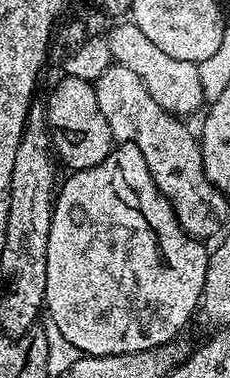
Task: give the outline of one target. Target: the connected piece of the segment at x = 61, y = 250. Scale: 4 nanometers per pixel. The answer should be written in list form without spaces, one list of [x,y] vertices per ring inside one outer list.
[[[50,225],[48,236],[48,260],[46,261],[46,306],[47,316],[52,316],[54,329],[63,335],[67,342],[78,347],[81,355],[122,355],[134,351],[146,351],[167,341],[175,341],[181,336],[184,324],[197,312],[201,297],[204,296],[206,271],[210,249],[203,240],[190,237],[181,225]]]

